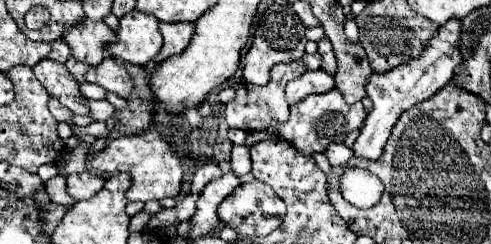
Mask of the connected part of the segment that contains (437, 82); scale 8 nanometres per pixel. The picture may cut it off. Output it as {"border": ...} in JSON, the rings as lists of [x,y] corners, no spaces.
{"border":[[[450,19],[428,41],[428,45],[424,47],[420,57],[416,57],[416,59],[396,67],[396,69],[390,69],[388,73],[372,73],[370,75],[370,79],[366,83],[366,93],[372,99],[372,111],[368,113],[368,117],[364,121],[364,127],[362,127],[362,133],[360,133],[360,137],[356,139],[354,147],[352,147],[354,155],[366,157],[366,159],[378,159],[384,151],[384,145],[386,145],[386,141],[390,137],[390,131],[392,131],[394,123],[398,121],[398,117],[406,109],[410,109],[412,105],[430,99],[440,87],[444,87],[452,79],[452,75],[454,75],[452,69],[456,69],[462,61],[460,47],[458,47],[460,33],[462,33],[460,21]]]}

